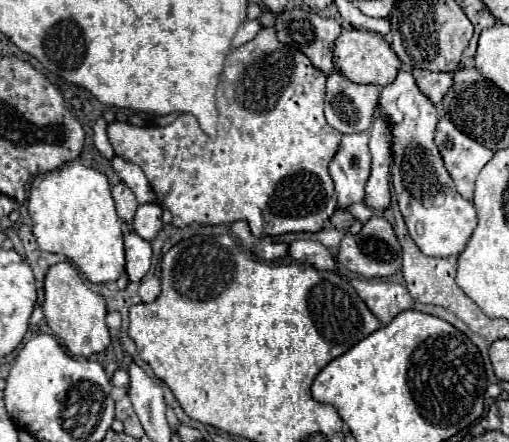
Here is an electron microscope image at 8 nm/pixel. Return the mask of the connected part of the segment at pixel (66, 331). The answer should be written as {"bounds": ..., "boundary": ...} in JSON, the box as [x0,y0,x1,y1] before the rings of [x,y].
{"bounds":[43,262,109,356],"boundary":[[[69,262],[51,266],[45,274],[45,302],[43,314],[49,328],[63,340],[67,350],[75,356],[91,356],[103,352],[109,346],[109,330],[105,324],[107,306],[103,296],[85,286],[79,272]]]}

